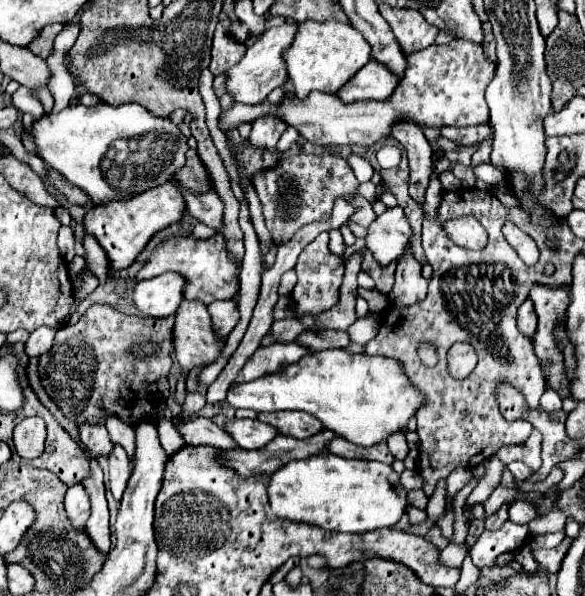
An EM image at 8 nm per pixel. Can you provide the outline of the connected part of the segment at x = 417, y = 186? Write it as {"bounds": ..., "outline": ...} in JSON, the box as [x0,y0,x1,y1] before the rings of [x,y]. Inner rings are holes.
{"bounds":[392,125,432,205],"outline":[[[400,125],[400,129],[396,129],[396,133],[392,133],[400,145],[406,149],[408,153],[408,161],[410,161],[410,197],[424,205],[424,195],[428,189],[428,181],[432,175],[432,147],[426,141],[422,129],[416,129],[414,125]]]}

